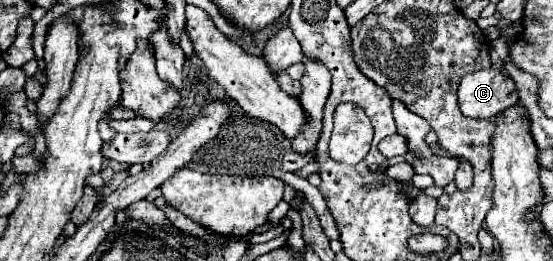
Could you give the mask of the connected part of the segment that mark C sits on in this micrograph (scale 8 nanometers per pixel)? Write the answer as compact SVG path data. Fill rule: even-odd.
M501 71L467 73L459 83L459 109L471 119L489 119L519 99L511 77Z

